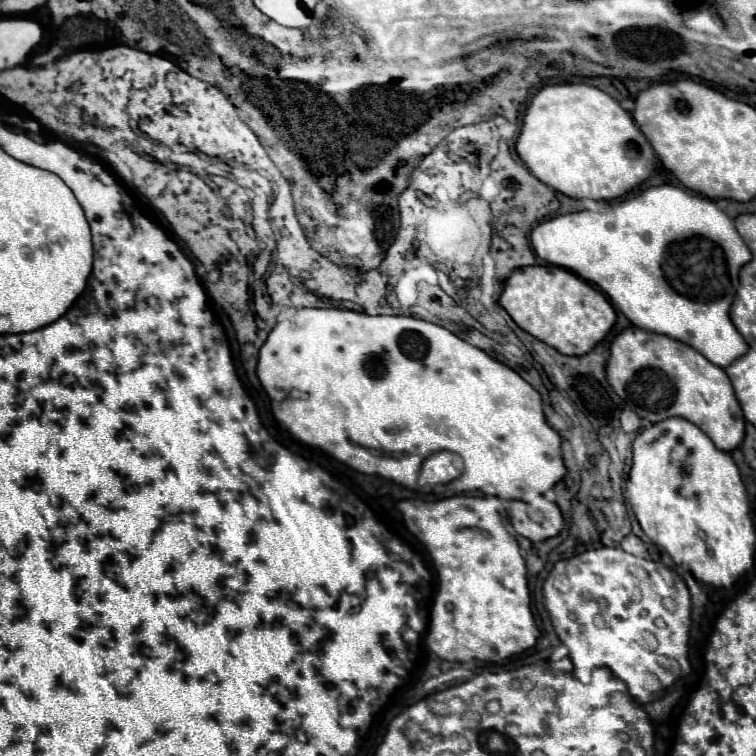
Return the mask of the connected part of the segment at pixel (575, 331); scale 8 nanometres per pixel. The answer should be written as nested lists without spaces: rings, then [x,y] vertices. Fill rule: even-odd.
[[[558,266],[514,270],[506,280],[500,306],[522,330],[566,356],[588,354],[616,324],[616,312],[608,298],[590,282]]]

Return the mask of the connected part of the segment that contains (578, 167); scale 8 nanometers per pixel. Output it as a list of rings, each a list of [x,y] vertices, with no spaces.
[[[588,84],[544,86],[524,114],[516,152],[536,178],[580,200],[620,198],[642,184],[658,164],[632,116],[612,96]]]

